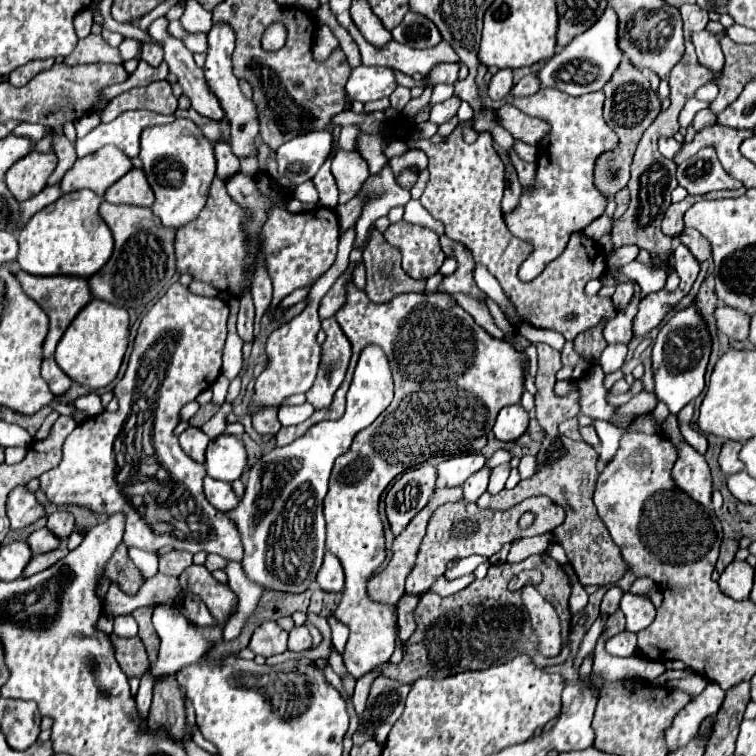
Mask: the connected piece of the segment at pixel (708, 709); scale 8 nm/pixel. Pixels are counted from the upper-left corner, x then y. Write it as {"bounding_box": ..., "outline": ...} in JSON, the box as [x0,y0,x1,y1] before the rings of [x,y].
{"bounding_box":[665,683,725,750],"outline":[[[708,683],[706,688],[698,696],[694,697],[689,704],[685,706],[675,716],[671,728],[665,732],[665,740],[669,750],[675,750],[679,746],[685,746],[693,736],[697,734],[701,722],[707,716],[715,715],[725,698],[723,691],[718,684]]]}

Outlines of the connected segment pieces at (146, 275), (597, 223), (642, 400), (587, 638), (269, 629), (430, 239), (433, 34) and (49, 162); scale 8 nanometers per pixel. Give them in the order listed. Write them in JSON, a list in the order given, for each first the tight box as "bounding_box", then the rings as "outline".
[{"bounding_box":[89,202,175,308],"outline":[[[103,202],[99,214],[113,232],[115,250],[109,262],[89,278],[93,296],[121,308],[137,308],[151,302],[163,290],[163,276],[167,284],[175,274],[175,228],[165,228],[153,216],[151,208],[141,206],[113,206]]]},{"bounding_box":[583,215,613,240],"outline":[[[607,215],[599,217],[597,220],[593,221],[589,226],[587,226],[583,233],[594,240],[600,239],[606,233],[609,233],[612,230],[613,223],[612,217],[610,218]]]},{"bounding_box":[619,392,657,416],"outline":[[[641,392],[637,394],[635,398],[631,398],[625,406],[619,406],[621,414],[627,414],[627,416],[639,416],[639,414],[649,414],[653,408],[655,408],[657,400],[653,394],[647,394],[647,392]]]},{"bounding_box":[574,614,608,671],"outline":[[[600,614],[599,617],[595,620],[589,630],[586,632],[579,650],[574,658],[574,667],[578,671],[584,658],[592,652],[596,646],[597,640],[601,635],[608,615]]]},{"bounding_box":[249,622,287,658],"outline":[[[263,622],[249,642],[249,648],[255,654],[261,654],[265,658],[281,654],[287,650],[287,632],[277,626],[277,622]]]},{"bounding_box":[383,220,445,280],"outline":[[[401,220],[391,224],[383,236],[389,244],[401,250],[403,268],[415,280],[423,280],[439,272],[445,254],[439,246],[439,236],[433,230]]]},{"bounding_box":[391,10,441,48],"outline":[[[411,10],[405,14],[403,22],[391,30],[391,34],[393,40],[407,44],[411,48],[431,48],[433,44],[441,42],[441,34],[437,26],[429,18]]]},{"bounding_box":[5,152,57,202],"outline":[[[33,152],[9,168],[5,182],[13,192],[13,196],[17,196],[17,200],[23,202],[47,186],[47,178],[55,170],[55,166],[57,156],[53,152],[49,154]]]}]

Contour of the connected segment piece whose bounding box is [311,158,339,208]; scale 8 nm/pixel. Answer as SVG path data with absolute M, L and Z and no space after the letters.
M331 158L321 166L321 170L317 172L317 176L311 180L319 192L319 202L327 208L335 208L337 206L337 184L335 178L331 174Z

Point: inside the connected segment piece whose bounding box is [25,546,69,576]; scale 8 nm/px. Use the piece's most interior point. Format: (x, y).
(41, 562)

